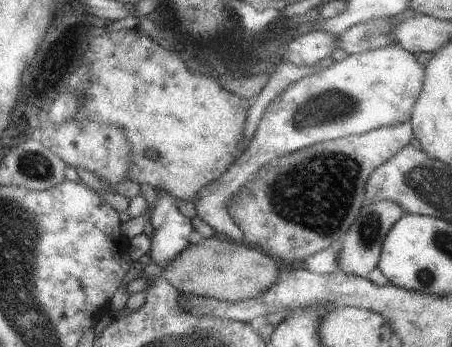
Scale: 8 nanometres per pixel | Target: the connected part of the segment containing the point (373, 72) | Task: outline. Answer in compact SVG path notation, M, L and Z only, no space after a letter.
M398 45L348 54L341 61L330 60L328 67L312 69L306 77L290 83L264 108L246 147L246 155L238 157L236 165L230 165L228 173L222 175L218 183L210 183L192 199L196 215L213 229L213 233L220 233L236 243L242 242L242 232L224 209L224 201L242 185L242 171L254 171L276 155L318 142L407 122L424 79L424 64L418 63L415 55Z

